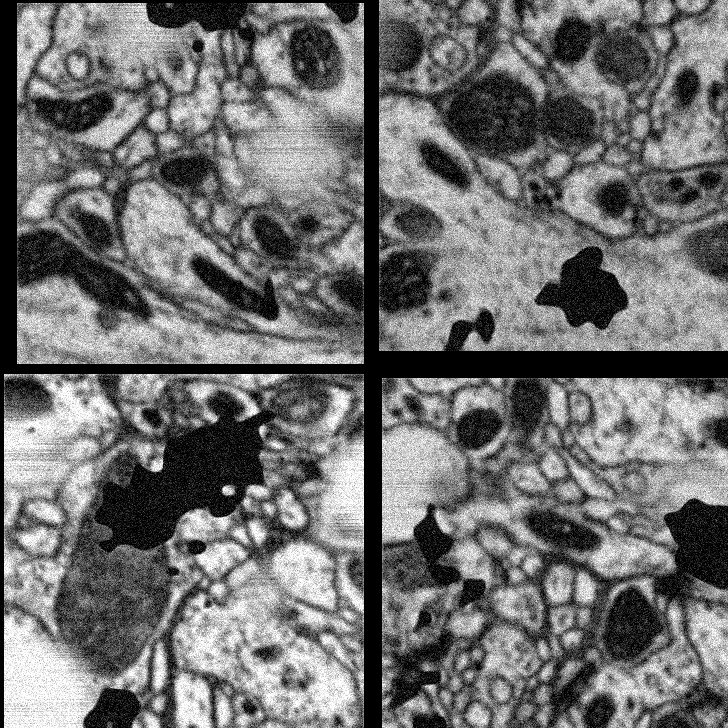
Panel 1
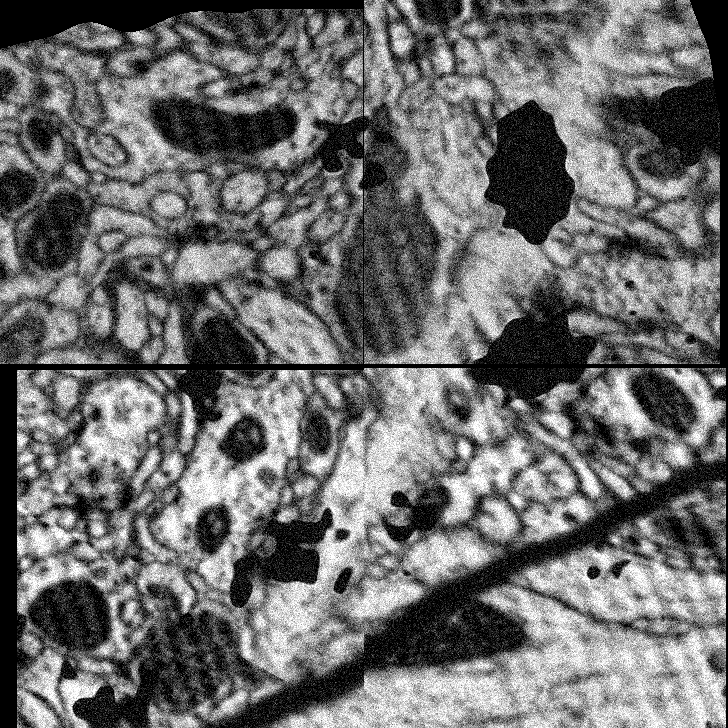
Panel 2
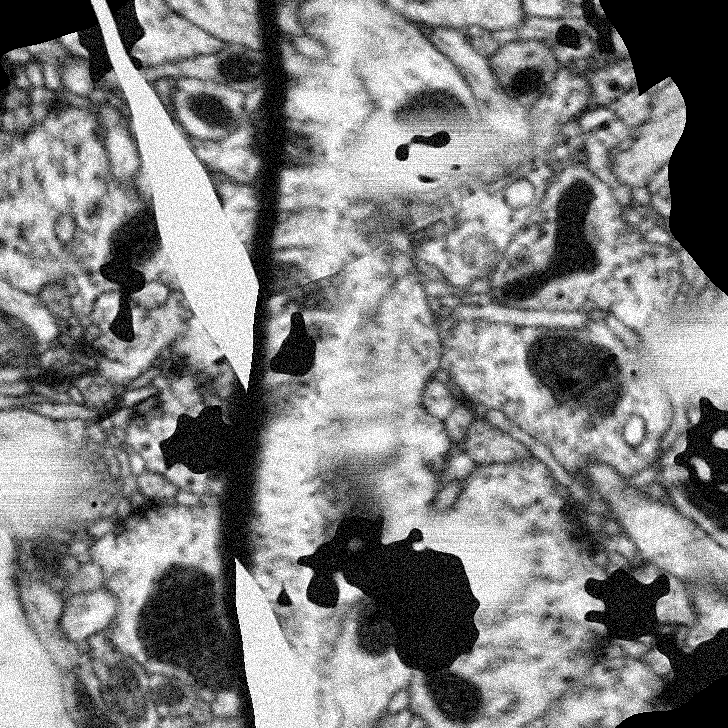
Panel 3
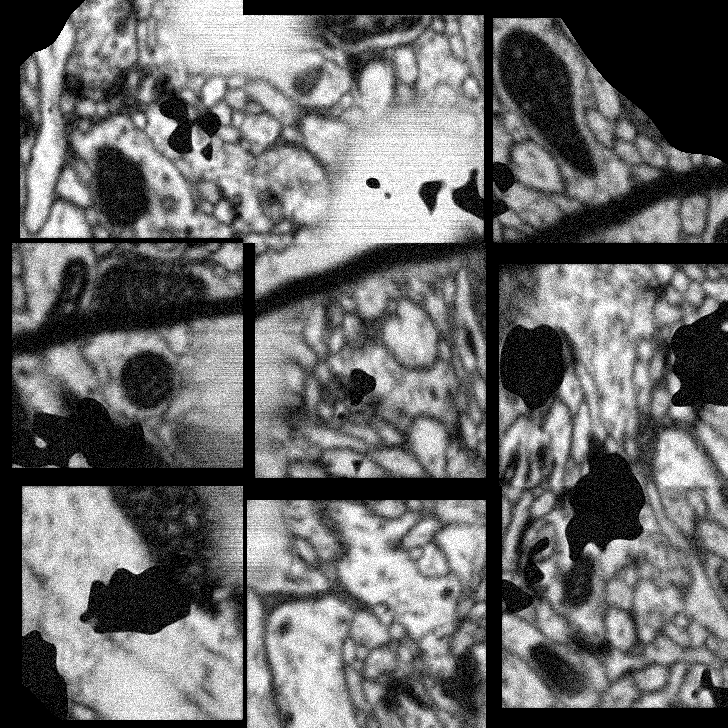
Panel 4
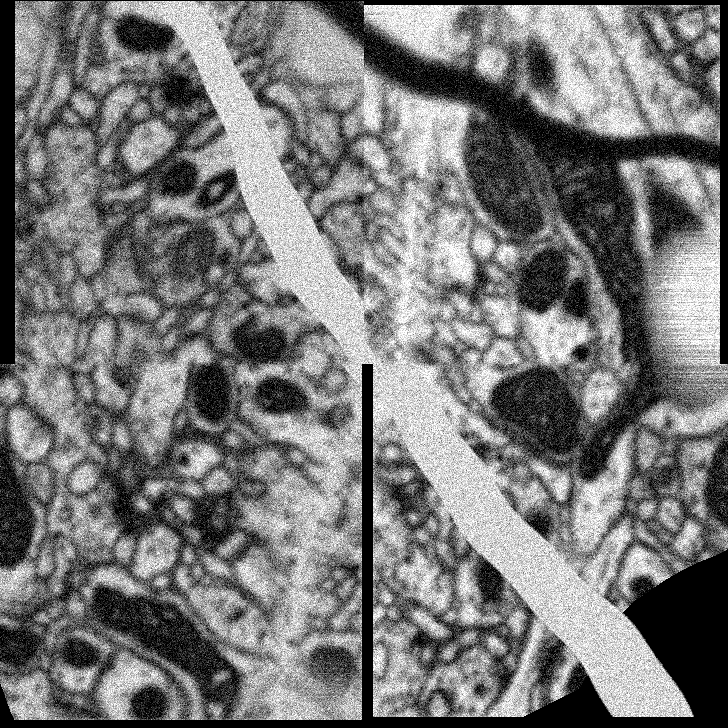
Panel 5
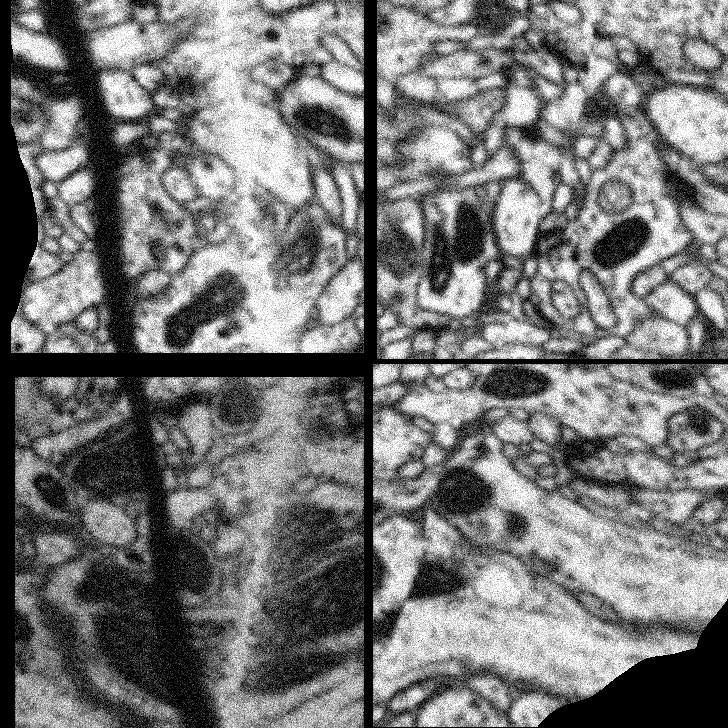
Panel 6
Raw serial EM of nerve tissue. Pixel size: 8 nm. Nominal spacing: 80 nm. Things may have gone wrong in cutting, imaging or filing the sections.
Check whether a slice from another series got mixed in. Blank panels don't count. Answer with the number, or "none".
3

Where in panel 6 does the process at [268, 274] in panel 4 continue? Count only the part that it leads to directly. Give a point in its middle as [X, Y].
[219, 313]

